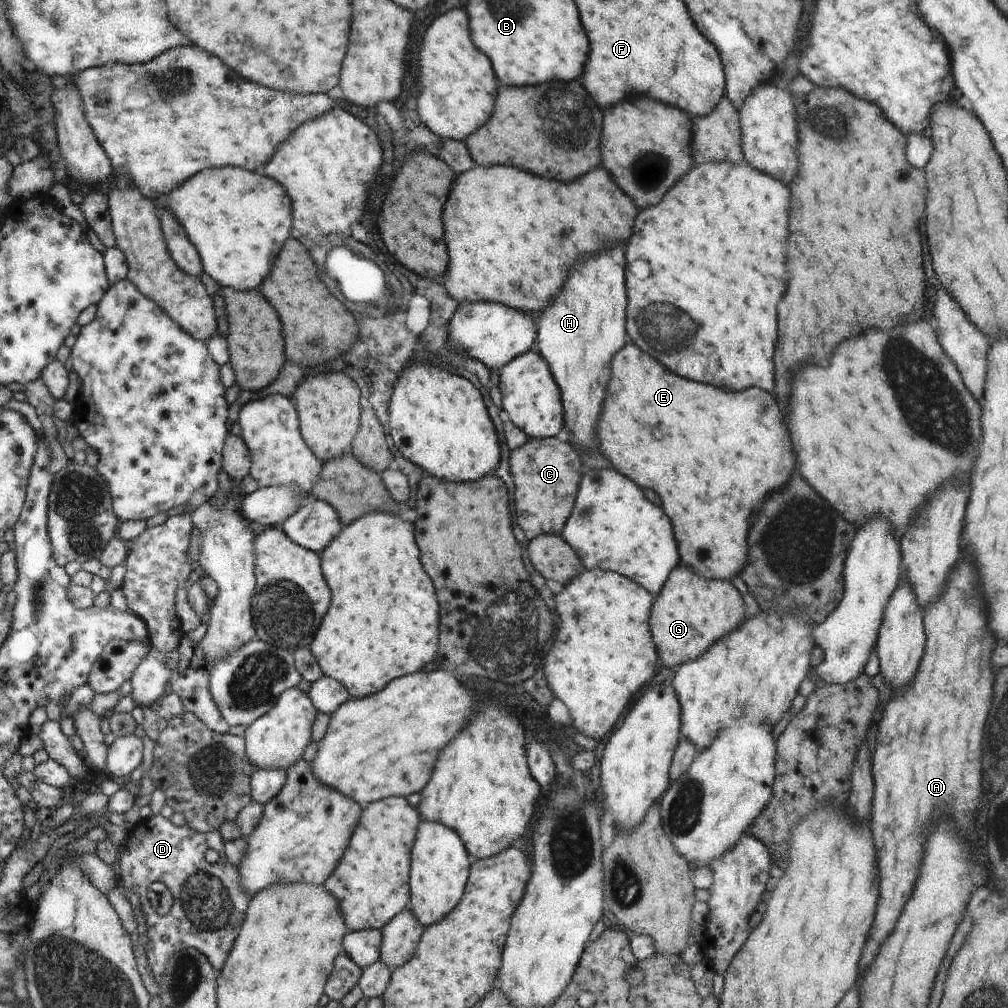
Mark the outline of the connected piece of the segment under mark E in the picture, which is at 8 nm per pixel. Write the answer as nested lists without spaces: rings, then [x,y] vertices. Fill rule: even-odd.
[[[628,341],[626,346],[612,360],[612,392],[608,392],[608,404],[604,404],[604,416],[600,416],[600,448],[618,472],[632,476],[636,484],[660,496],[664,512],[676,524],[675,535],[684,565],[708,579],[730,580],[739,576],[748,560],[746,536],[750,516],[756,510],[760,512],[766,496],[782,488],[796,468],[796,454],[784,426],[784,414],[774,396],[762,389],[724,392],[708,384],[690,382],[668,372],[638,345]],[[730,490],[738,490],[740,496],[730,496]],[[736,500],[740,500],[738,508],[734,508]],[[722,508],[726,510],[724,516],[718,512]]]

